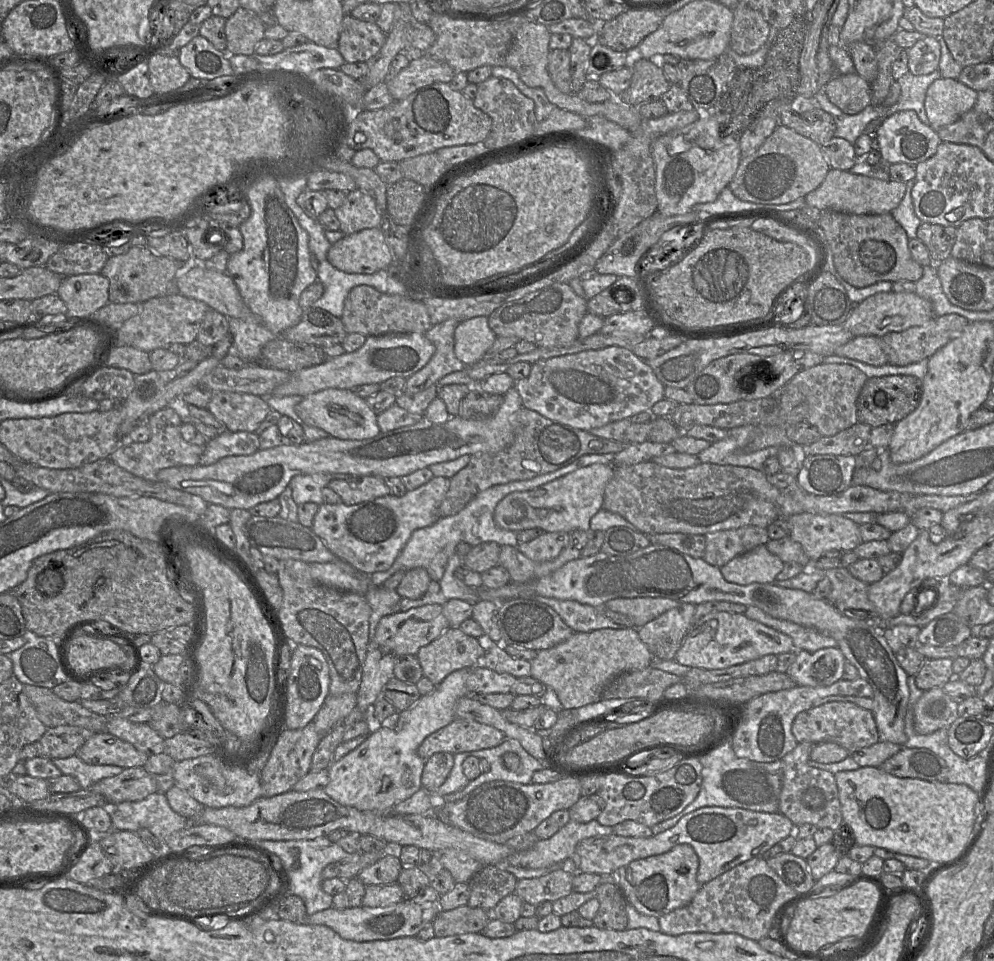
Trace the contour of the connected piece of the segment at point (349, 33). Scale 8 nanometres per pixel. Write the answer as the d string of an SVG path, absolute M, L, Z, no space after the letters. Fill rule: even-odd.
M344 15L337 49L347 63L367 62L379 52L385 40L386 34L375 22Z

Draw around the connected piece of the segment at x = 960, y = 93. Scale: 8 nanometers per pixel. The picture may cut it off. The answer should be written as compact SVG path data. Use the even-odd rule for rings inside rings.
M941 77L935 80L928 87L924 101L931 127L942 128L972 110L977 93L958 79Z

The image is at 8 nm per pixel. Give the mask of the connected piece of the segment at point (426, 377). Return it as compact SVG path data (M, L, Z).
M448 319L425 332L425 336L435 346L435 353L424 367L406 379L402 392L416 394L445 375L466 368L454 352L454 332L459 322L457 319Z

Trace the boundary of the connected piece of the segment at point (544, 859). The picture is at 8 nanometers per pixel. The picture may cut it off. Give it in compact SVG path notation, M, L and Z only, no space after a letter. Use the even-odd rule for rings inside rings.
M597 819L587 823L570 820L550 838L538 840L531 848L514 852L503 861L528 869L551 867L570 859L580 841L594 836L610 835L613 830L614 826L603 826Z

